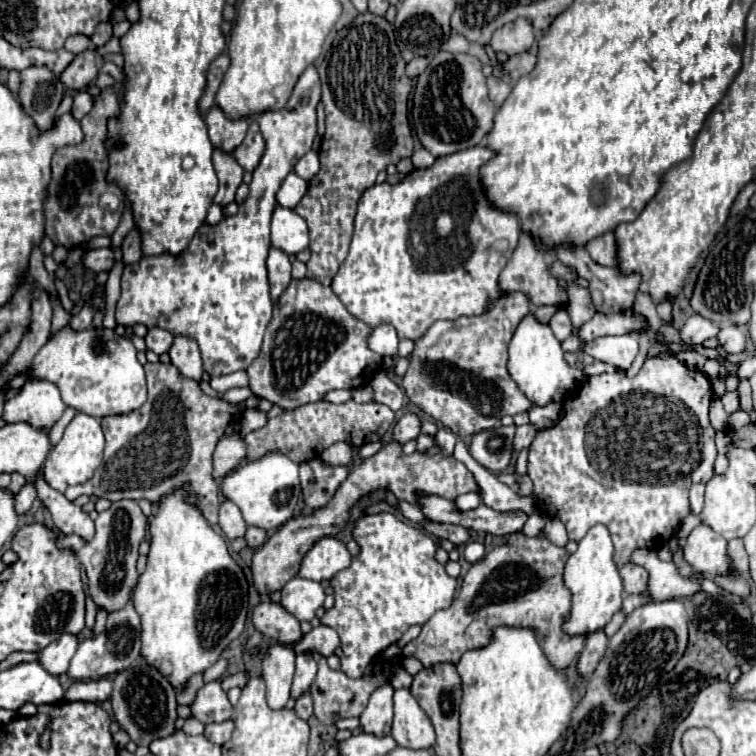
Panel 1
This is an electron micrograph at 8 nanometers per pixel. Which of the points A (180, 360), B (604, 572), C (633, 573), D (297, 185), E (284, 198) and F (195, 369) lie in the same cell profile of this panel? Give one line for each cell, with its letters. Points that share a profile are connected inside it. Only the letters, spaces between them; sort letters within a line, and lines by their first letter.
A F
B
C
D E

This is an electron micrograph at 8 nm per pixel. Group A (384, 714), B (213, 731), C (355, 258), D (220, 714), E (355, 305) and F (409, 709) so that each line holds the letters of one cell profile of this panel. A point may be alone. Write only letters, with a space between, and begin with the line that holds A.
A
B
C E
D
F

